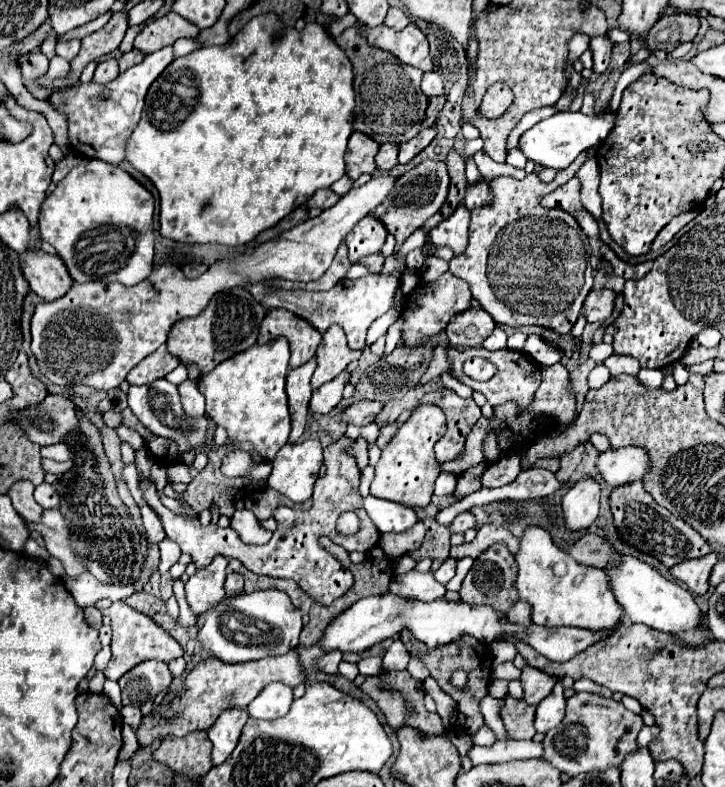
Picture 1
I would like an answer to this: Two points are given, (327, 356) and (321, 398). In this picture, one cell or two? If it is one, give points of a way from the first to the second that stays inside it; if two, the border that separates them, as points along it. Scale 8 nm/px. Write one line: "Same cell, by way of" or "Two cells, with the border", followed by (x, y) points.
Two cells, with the border (313, 390), (318, 389), (324, 383), (328, 383), (328, 381), (333, 381), (346, 370)

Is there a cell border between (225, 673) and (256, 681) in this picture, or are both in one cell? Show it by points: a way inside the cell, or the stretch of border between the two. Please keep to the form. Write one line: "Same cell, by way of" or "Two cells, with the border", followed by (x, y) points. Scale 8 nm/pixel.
Same cell, by way of (237, 682), (256, 676)

